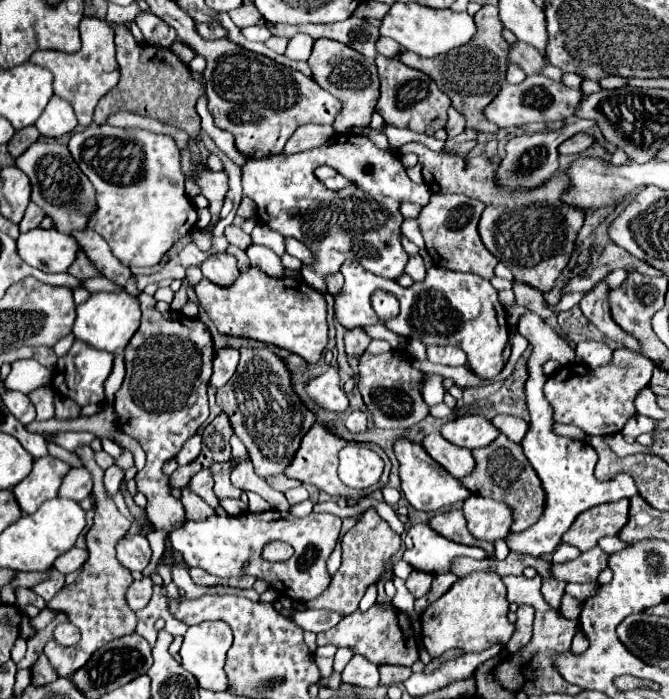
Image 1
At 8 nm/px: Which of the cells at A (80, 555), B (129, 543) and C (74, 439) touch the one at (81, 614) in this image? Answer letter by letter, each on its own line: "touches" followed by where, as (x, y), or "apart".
A: touches (87, 557)
B: touches (116, 556)
C: touches (81, 445)

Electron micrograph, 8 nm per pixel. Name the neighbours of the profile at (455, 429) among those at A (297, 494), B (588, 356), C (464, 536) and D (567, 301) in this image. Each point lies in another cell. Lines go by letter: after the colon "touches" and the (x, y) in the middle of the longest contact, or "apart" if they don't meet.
A: apart
B: apart
C: apart
D: apart

